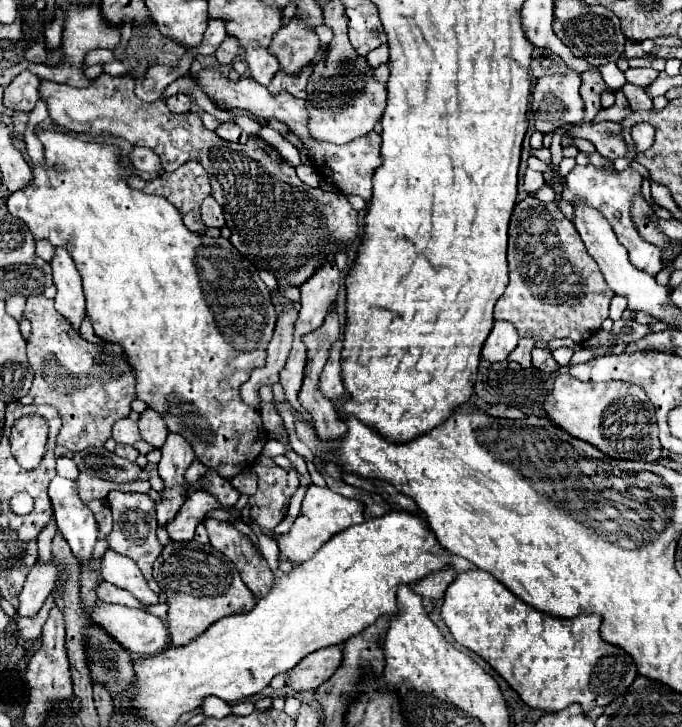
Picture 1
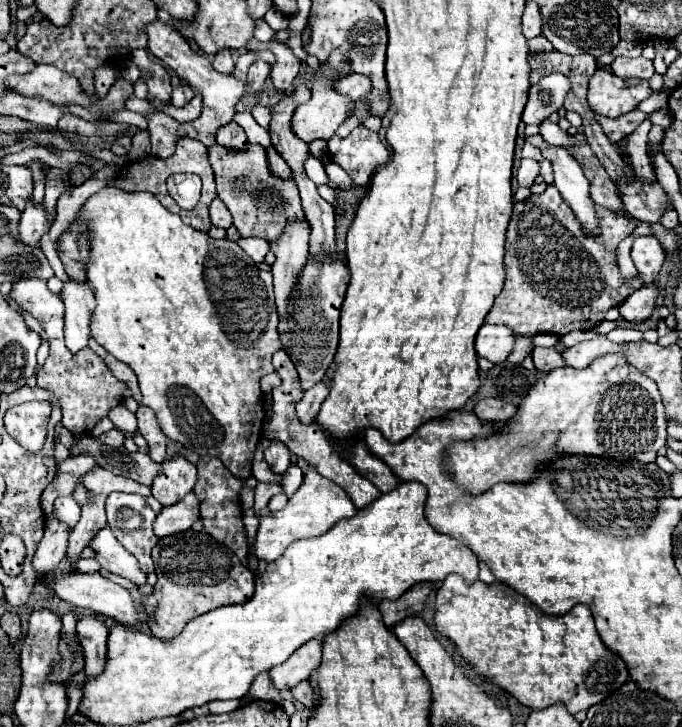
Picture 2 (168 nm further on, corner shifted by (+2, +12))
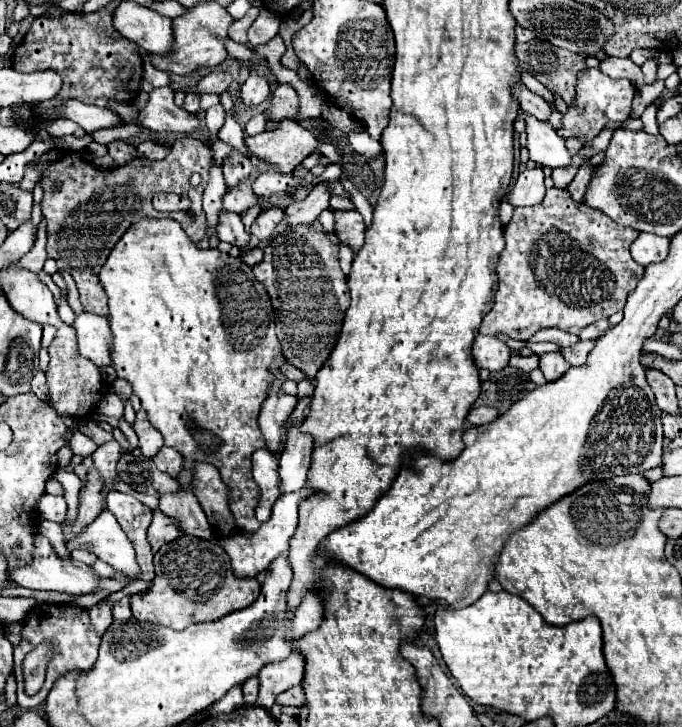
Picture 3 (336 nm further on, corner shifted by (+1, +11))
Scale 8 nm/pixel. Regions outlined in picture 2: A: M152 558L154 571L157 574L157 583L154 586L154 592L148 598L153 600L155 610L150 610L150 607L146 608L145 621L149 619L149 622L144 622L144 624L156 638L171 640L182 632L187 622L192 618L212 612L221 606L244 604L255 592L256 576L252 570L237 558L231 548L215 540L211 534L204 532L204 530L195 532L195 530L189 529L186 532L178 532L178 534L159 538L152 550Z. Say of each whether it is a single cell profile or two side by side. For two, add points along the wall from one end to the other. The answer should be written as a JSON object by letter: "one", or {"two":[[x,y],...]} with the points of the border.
{"A":"one"}

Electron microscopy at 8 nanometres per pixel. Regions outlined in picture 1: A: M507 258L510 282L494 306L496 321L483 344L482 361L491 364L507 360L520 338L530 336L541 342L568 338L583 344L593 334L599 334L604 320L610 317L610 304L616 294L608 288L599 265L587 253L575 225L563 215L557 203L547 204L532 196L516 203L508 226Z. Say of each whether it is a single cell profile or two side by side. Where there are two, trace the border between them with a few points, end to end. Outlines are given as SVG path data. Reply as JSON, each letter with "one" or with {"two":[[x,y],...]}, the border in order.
{"A":{"two":[[496,321],[508,321],[520,337]]}}

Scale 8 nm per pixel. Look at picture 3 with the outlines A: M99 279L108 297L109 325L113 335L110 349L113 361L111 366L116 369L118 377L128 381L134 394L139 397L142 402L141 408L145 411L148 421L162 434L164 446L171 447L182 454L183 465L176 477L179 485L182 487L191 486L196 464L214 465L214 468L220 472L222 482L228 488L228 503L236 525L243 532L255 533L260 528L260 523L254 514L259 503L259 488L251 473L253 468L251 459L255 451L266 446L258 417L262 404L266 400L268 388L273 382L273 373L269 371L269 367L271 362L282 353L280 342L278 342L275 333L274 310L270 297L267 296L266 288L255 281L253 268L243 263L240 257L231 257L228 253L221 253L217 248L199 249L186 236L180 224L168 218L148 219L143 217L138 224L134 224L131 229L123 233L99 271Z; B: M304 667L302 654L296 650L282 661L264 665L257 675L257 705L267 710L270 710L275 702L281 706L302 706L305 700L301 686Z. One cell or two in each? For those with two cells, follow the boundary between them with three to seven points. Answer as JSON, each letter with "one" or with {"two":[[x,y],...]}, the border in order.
{"A":"one","B":{"two":[[300,685],[297,684],[288,688],[275,701]]}}

